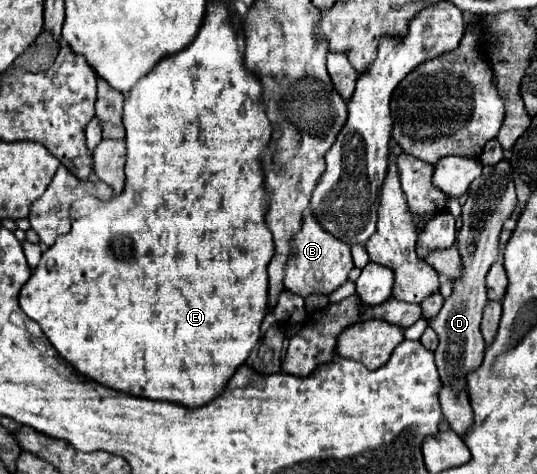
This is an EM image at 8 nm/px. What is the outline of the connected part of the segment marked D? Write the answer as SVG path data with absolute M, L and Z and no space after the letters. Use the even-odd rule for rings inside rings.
M502 160L496 166L484 166L482 176L470 184L468 200L462 206L462 228L456 240L456 248L462 260L462 276L452 280L452 294L444 300L440 312L432 320L428 320L428 324L440 338L440 344L434 352L440 380L444 384L450 384L454 390L466 390L466 374L476 370L484 358L486 344L480 334L482 310L488 304L484 278L490 270L490 264L496 260L502 224L510 218L514 206L516 192L510 176L510 164Z

